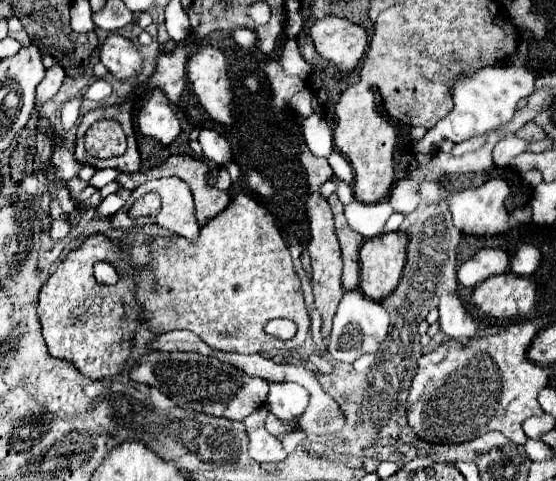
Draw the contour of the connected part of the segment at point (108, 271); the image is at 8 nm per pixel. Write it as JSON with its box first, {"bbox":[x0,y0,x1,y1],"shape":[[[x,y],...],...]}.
{"bbox":[94,261,118,285],"shape":[[[100,261],[94,265],[94,275],[96,275],[96,281],[98,283],[104,283],[104,285],[114,285],[118,281],[118,273],[112,265]]]}

